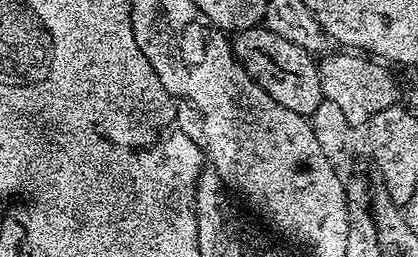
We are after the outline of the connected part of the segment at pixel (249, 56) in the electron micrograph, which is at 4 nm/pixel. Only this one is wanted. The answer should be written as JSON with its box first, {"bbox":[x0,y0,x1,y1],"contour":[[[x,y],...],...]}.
{"bbox":[231,26,323,118],"contour":[[[264,26],[244,28],[232,37],[231,43],[237,60],[247,70],[247,74],[251,74],[254,82],[263,86],[263,90],[267,90],[267,94],[271,94],[271,98],[275,98],[275,102],[279,102],[279,106],[287,106],[287,110],[295,110],[295,114],[306,118],[312,115],[323,99],[317,69],[318,61],[315,59],[314,53],[303,50],[303,46],[295,46],[295,42],[287,42],[287,38],[282,38]]]}

